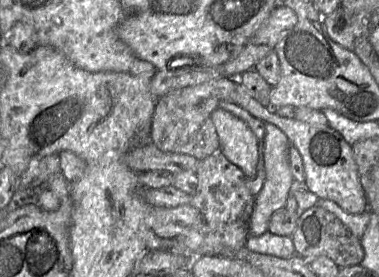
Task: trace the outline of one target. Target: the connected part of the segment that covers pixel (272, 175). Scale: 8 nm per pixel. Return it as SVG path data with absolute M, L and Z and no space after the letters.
M265 123L265 126L263 159L266 179L261 192L256 196L253 213L249 223L250 236L261 236L268 231L272 214L285 207L286 200L289 196L289 190L294 180L289 163L289 147L291 143L288 137L281 129L271 123Z

